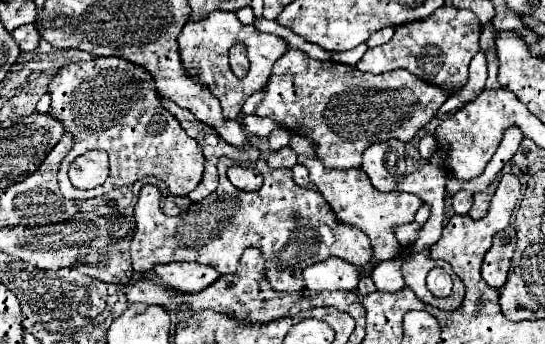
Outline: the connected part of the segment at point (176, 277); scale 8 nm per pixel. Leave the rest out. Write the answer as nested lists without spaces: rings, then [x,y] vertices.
[[[172,262],[154,268],[154,272],[166,288],[180,294],[200,292],[220,278],[220,272],[216,272],[212,266],[196,262]]]

